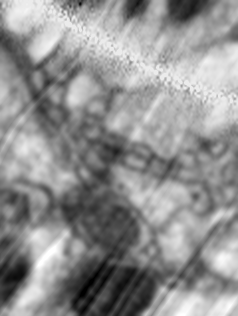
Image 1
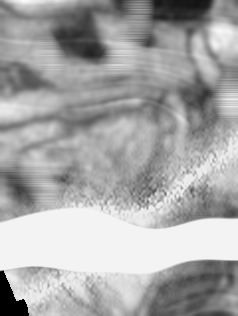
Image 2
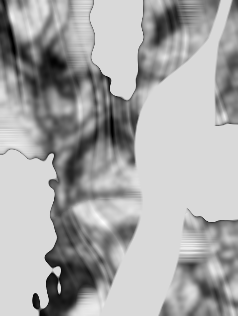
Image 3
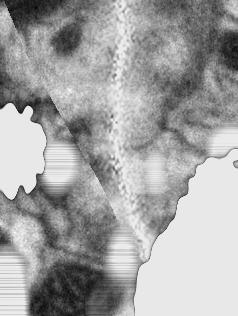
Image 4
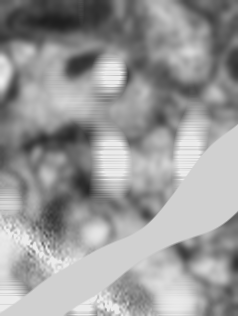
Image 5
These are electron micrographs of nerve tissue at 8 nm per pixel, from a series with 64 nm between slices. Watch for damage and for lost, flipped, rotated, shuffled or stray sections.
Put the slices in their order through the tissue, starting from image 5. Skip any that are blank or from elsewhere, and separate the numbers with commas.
5, 4, 3, 2, 1

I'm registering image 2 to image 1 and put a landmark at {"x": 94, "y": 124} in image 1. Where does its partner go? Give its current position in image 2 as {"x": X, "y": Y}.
{"x": 165, "y": 146}

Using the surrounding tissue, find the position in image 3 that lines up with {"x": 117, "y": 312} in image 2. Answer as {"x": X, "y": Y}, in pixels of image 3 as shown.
{"x": 123, "y": 227}

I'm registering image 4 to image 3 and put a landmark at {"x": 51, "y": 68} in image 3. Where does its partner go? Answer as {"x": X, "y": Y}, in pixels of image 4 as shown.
{"x": 6, "y": 89}

